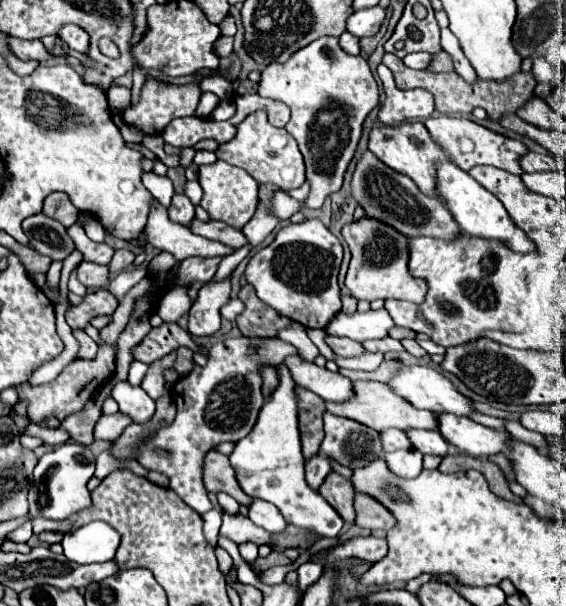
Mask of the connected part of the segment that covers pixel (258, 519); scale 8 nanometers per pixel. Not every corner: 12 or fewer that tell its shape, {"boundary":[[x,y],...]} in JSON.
{"boundary":[[252,498],[248,518],[270,534],[286,520],[270,502]]}

